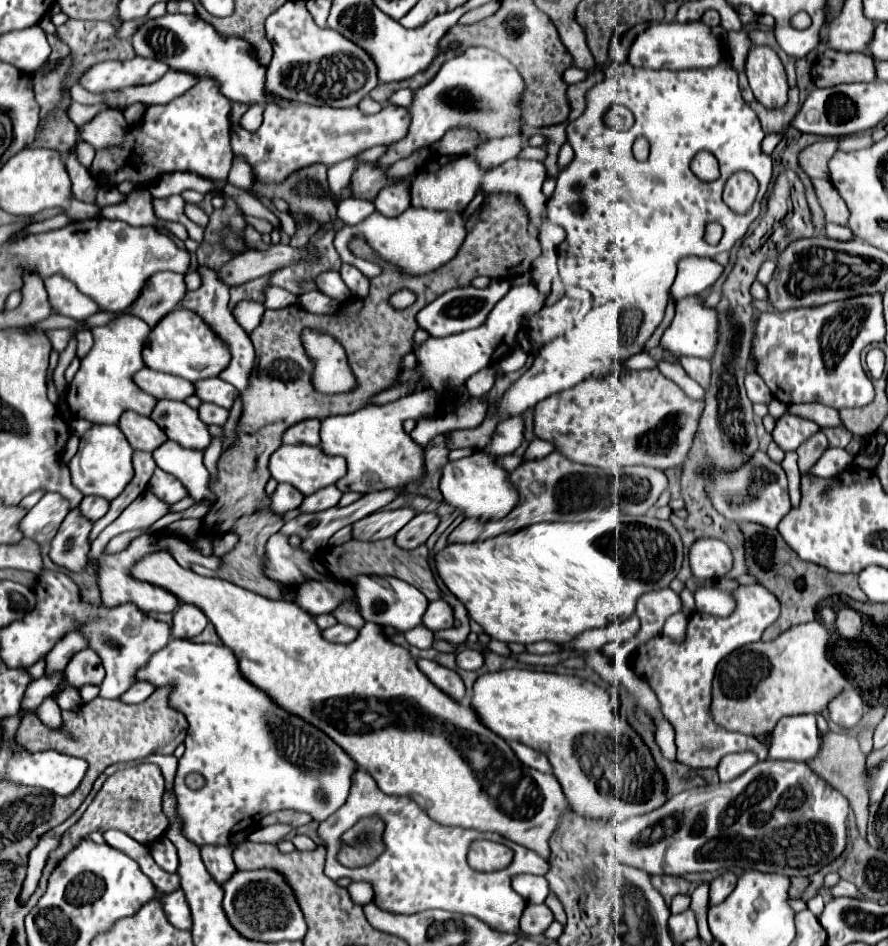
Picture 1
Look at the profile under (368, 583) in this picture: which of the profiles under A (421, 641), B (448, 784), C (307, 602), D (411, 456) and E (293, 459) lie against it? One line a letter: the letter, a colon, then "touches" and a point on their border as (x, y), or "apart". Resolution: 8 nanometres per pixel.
A: touches (413, 628)
B: touches (374, 624)
C: touches (353, 591)
D: apart
E: apart

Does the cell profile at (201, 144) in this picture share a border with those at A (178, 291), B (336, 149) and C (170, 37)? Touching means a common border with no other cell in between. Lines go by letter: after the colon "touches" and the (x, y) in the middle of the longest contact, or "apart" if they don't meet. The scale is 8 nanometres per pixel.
A: apart
B: touches (230, 141)
C: touches (219, 87)

